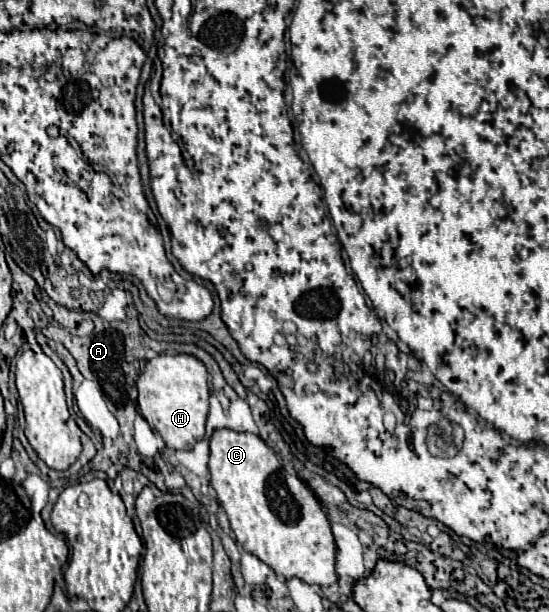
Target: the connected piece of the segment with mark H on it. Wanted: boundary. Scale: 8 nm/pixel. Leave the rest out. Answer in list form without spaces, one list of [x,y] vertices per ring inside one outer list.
[[[158,355],[148,361],[138,375],[138,409],[154,431],[162,435],[172,449],[192,449],[206,433],[208,417],[208,371],[204,363],[192,355]]]

